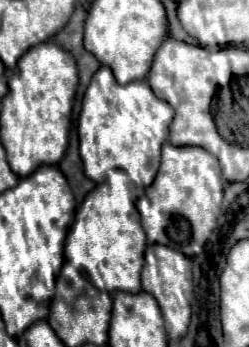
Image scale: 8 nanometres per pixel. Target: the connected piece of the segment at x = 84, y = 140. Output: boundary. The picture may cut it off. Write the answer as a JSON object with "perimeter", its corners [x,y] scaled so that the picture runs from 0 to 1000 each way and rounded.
{"perimeter":[[[406,193],[333,274],[333,308],[317,331],[317,435],[341,481],[341,504],[382,522],[382,539],[430,516],[430,499],[486,487],[526,510],[542,582],[614,527],[647,418],[679,389],[679,354],[695,343],[695,308],[671,291],[622,280],[590,233],[534,233],[478,245],[438,193]]]}

